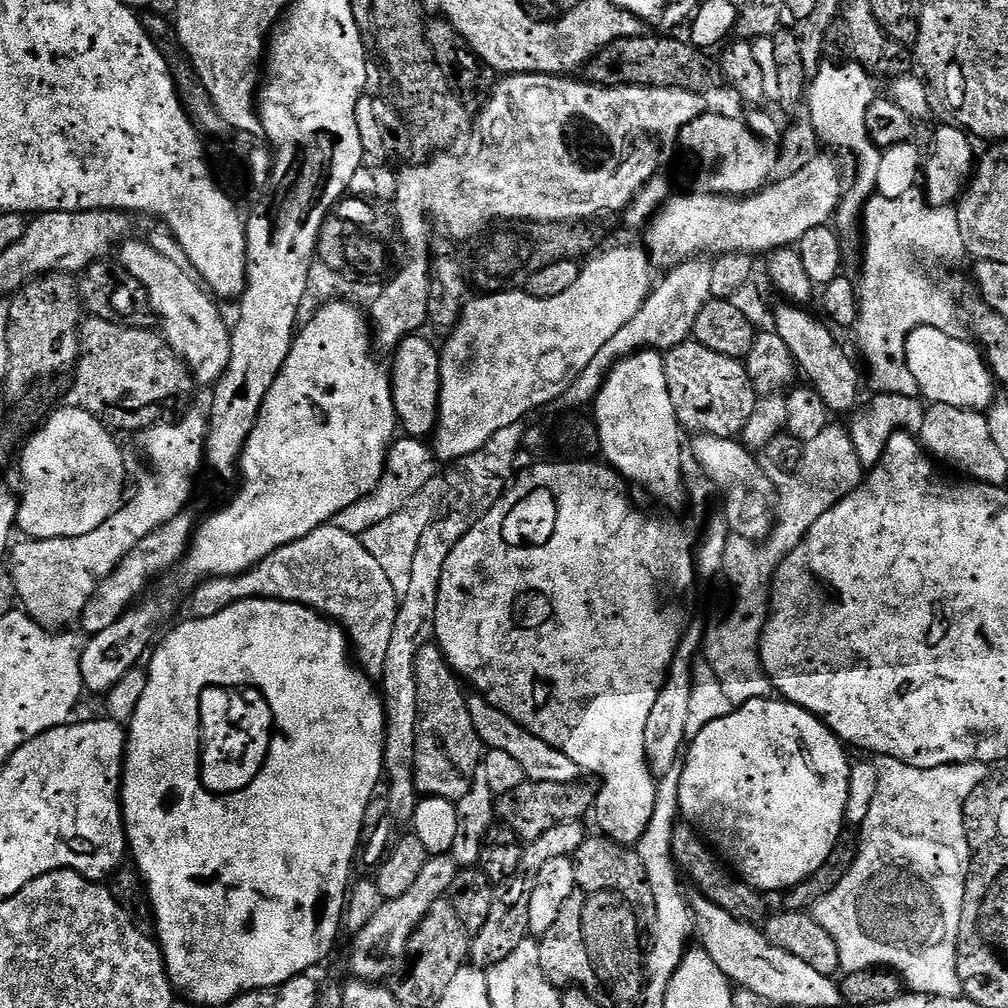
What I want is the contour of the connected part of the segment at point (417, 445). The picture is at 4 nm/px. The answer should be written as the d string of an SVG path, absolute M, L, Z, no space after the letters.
M396 438L388 448L388 456L384 459L384 469L379 482L366 493L354 506L346 506L334 521L337 528L346 530L346 534L363 537L370 526L378 526L378 522L386 522L398 510L402 510L415 496L421 495L424 488L432 479L437 479L438 461L435 452L423 439L420 438Z

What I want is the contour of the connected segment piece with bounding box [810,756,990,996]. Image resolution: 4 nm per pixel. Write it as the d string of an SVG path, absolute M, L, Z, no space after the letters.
M877 756L874 763L880 779L878 794L874 798L874 802L870 802L870 814L866 814L863 824L859 825L858 851L854 866L850 866L846 878L842 878L842 882L838 882L838 886L834 886L834 890L830 890L830 894L826 894L826 898L822 898L822 902L818 902L810 909L810 914L818 922L818 926L822 926L826 930L826 934L830 934L830 938L834 938L834 942L838 946L840 966L845 973L881 967L897 973L912 992L920 992L923 996L960 996L962 989L958 978L956 951L958 950L958 936L962 926L965 882L968 880L969 864L972 861L968 835L964 825L964 806L970 794L974 794L976 787L988 779L990 775L989 765L947 764L937 768L915 768L914 766L906 766L889 756Z

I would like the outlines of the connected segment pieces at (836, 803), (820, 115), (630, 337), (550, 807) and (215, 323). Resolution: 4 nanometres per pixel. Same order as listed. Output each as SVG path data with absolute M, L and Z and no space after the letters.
M783 698L751 700L733 707L732 712L726 714L724 718L718 718L717 721L710 722L687 745L686 755L682 760L684 768L681 774L681 786L678 790L678 798L680 799L679 815L687 823L691 824L700 833L701 837L727 861L731 871L745 884L749 884L751 888L756 889L761 894L780 891L780 893L783 893L785 890L791 890L796 885L801 884L807 876L814 875L822 866L822 862L826 862L826 858L830 858L830 854L836 849L836 844L845 831L846 821L844 815L846 814L848 779L852 773L852 764L844 751L846 751L846 748L842 741L826 727L820 717L812 712L807 712L804 708L798 707L797 704L789 704Z
M847 62L839 67L834 64L821 63L813 75L813 82L809 83L806 90L806 109L810 117L808 122L813 135L824 144L840 148L848 152L852 158L852 184L845 187L840 204L836 208L836 215L832 222L834 230L842 246L845 263L859 259L862 250L862 219L864 207L875 193L877 171L881 166L883 153L868 139L865 126L866 110L876 99L874 93L873 77L867 69L855 62Z
M693 258L683 261L671 269L672 272L661 284L657 283L652 291L648 293L646 302L598 354L590 361L590 366L586 370L576 373L574 379L561 392L558 401L559 407L580 408L583 404L591 405L595 401L596 395L600 393L600 388L604 385L604 379L608 377L619 360L625 356L632 356L635 352L645 350L655 350L661 354L666 354L674 346L685 344L692 336L694 322L698 320L698 314L702 311L702 306L706 306L708 301L713 299L710 290L710 270L711 263L704 258Z
M528 780L522 786L503 793L495 801L494 812L497 817L508 827L515 830L521 841L531 842L546 830L554 830L554 826L574 824L583 821L588 811L593 811L598 796L588 784L577 782L575 784L563 784L562 782L538 782Z
M129 238L119 245L119 252L118 263L121 269L133 276L147 292L148 303L159 317L158 324L161 324L159 327L169 348L175 350L187 364L197 385L215 385L230 362L232 345L230 324L224 321L220 313L221 305L187 271L184 273L170 257L163 256L158 249Z

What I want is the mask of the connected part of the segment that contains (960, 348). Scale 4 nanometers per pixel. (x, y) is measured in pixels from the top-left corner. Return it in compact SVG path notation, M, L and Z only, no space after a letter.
M922 326L914 330L906 342L908 369L914 376L919 395L924 395L929 405L958 406L971 412L987 413L998 393L992 369L988 367L981 349L971 339L959 340L958 337L934 326Z

